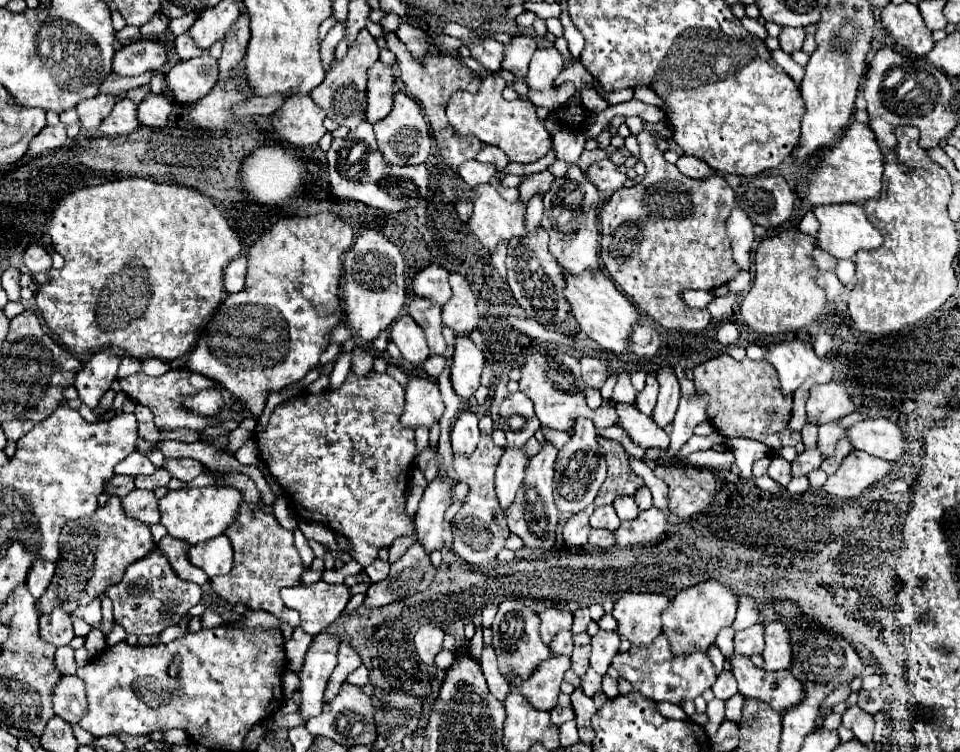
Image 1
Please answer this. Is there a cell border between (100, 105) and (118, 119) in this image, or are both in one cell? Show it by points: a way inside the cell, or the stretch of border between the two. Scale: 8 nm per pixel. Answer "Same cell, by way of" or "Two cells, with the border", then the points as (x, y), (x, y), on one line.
Two cells, with the border (97, 133), (99, 126), (103, 123), (103, 120), (107, 118), (107, 116), (111, 114), (111, 112), (113, 111), (113, 106), (115, 106), (117, 98)

